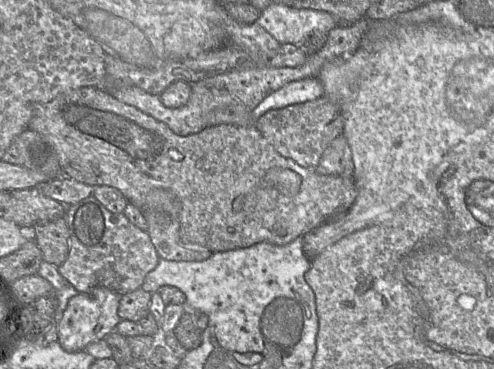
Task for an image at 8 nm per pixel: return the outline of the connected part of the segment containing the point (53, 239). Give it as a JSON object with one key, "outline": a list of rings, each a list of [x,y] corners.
{"outline":[[[66,218],[37,223],[33,228],[43,260],[56,267],[64,263],[69,254],[69,228]]]}

